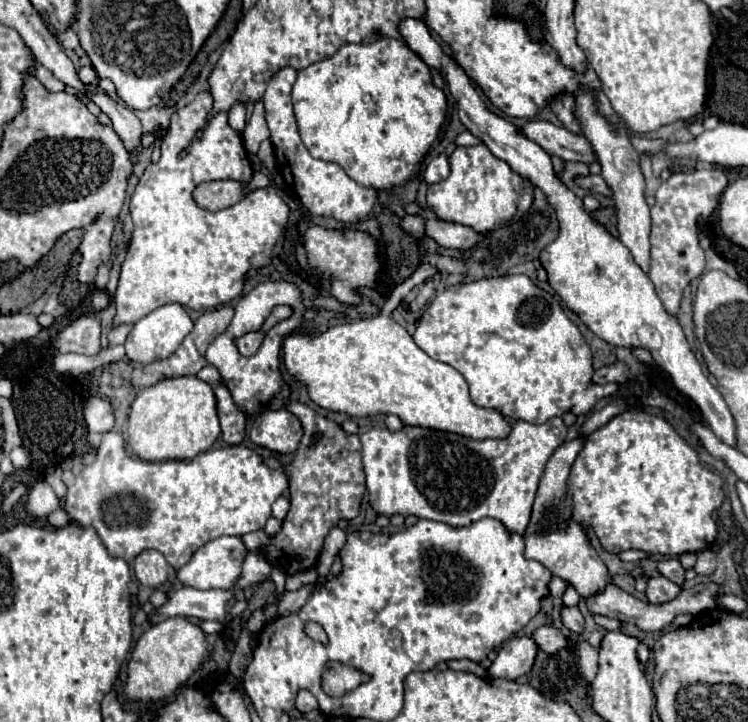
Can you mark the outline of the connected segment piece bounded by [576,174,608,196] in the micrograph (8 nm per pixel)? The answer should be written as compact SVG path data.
M586 176L586 178L576 178L576 184L580 184L582 188L590 188L594 194L602 194L608 196L608 184L604 184L602 176Z

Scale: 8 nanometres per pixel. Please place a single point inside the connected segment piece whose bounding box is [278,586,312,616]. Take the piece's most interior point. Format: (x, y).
(292, 602)

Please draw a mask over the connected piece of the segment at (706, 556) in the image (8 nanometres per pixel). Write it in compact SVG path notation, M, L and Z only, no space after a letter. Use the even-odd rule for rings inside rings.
M710 548L704 552L698 552L696 556L698 556L698 562L696 562L694 570L698 574L712 574L716 570L716 554Z

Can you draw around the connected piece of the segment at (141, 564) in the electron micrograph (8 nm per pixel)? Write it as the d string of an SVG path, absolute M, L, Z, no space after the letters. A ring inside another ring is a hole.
M144 550L134 558L134 574L140 584L158 588L166 582L168 576L168 562L156 550Z

